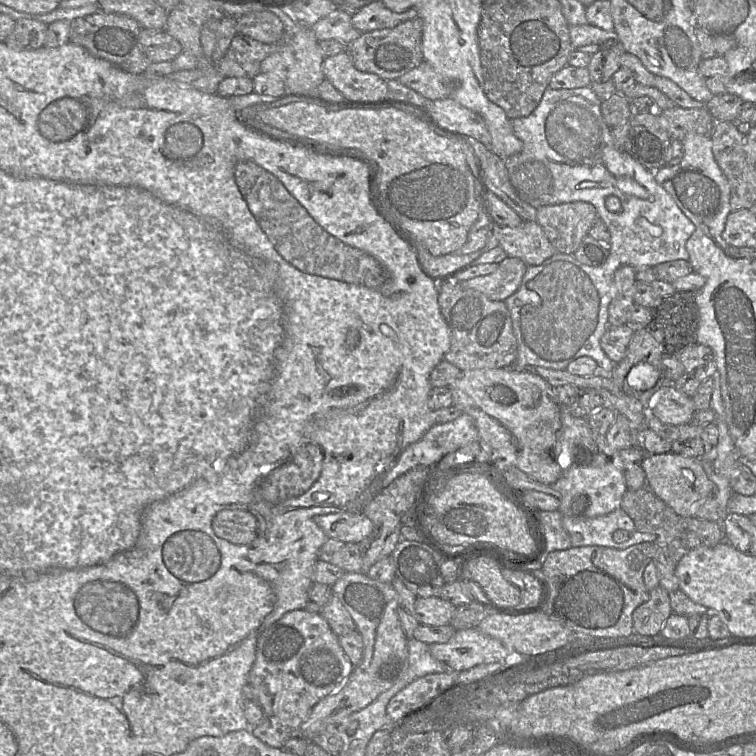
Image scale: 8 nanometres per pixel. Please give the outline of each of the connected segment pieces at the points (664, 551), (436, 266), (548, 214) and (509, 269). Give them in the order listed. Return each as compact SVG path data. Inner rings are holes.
M646 486L635 491L628 489L622 498L621 508L633 520L638 531L656 535L654 562L658 570L660 586L668 593L679 589L675 569L681 558L689 551L681 540L684 519Z
M412 243L422 270L434 280L453 276L456 272L468 267L482 251L471 254L450 253L441 256L431 254L423 245Z
M574 201L537 208L536 222L557 253L573 254L597 218L592 204Z
M507 256L494 272L460 282L460 285L476 290L491 300L505 301L519 288L527 267L519 258Z

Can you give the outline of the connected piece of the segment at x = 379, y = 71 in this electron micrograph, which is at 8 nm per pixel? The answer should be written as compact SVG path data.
M420 17L409 19L394 28L365 32L347 45L354 66L367 73L376 74L385 81L398 79L424 61L422 52L423 20Z

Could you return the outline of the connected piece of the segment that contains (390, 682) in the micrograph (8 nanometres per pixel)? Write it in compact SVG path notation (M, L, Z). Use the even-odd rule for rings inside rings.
M345 572L331 587L361 634L364 651L360 664L334 692L320 700L300 726L300 737L311 740L329 725L358 712L389 690L406 672L408 640L400 624L398 595L391 583L371 579L367 573Z

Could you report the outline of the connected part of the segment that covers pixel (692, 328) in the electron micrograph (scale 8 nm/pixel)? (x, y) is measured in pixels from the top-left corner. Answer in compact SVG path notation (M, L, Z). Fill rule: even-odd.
M675 291L663 297L653 308L650 329L661 330L664 336L664 354L679 355L685 348L697 343L699 307L697 292Z

